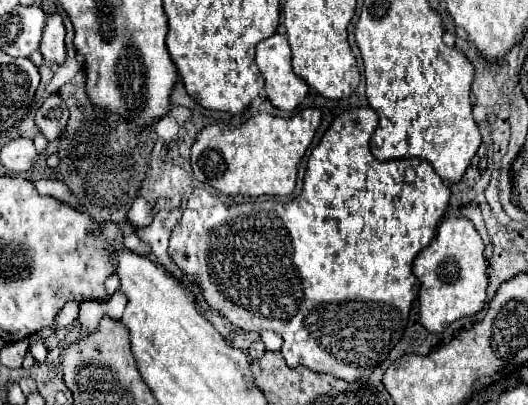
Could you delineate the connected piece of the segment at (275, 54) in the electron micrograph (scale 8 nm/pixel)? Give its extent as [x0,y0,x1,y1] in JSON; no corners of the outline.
[256,34,308,110]

